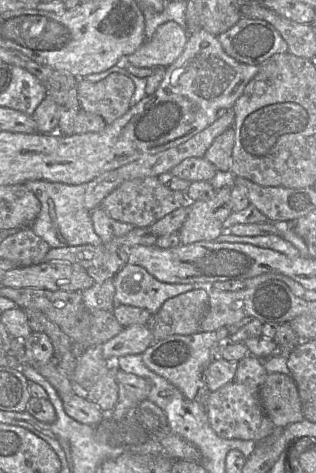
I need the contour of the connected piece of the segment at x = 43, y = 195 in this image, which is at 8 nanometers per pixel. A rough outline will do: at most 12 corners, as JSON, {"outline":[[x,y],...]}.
{"outline":[[86,183],[24,184],[41,202],[30,226],[51,248],[102,245]]}

